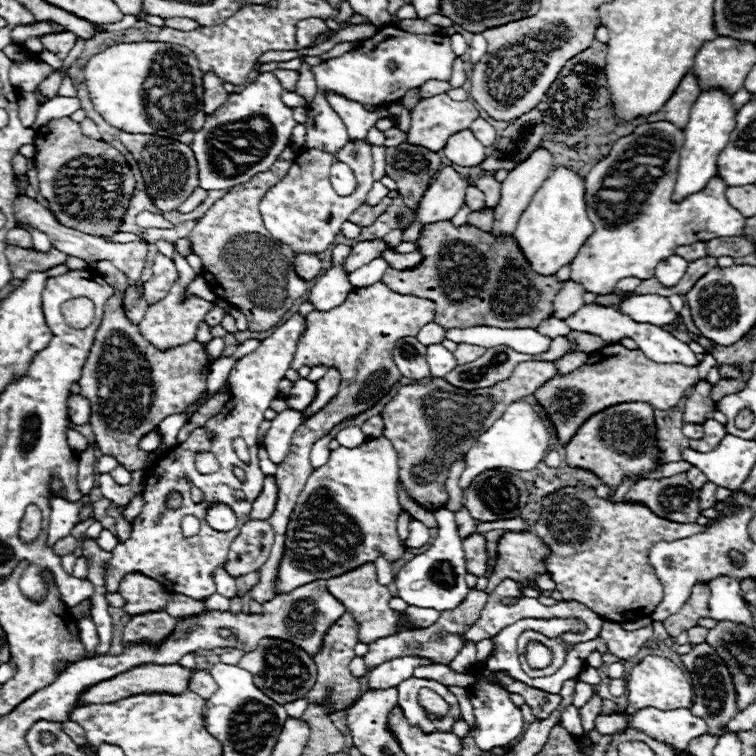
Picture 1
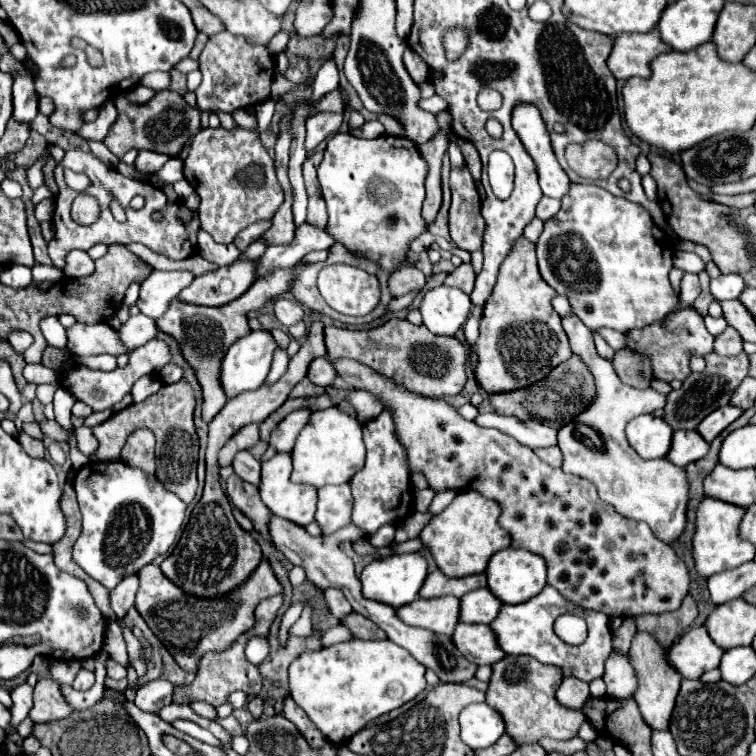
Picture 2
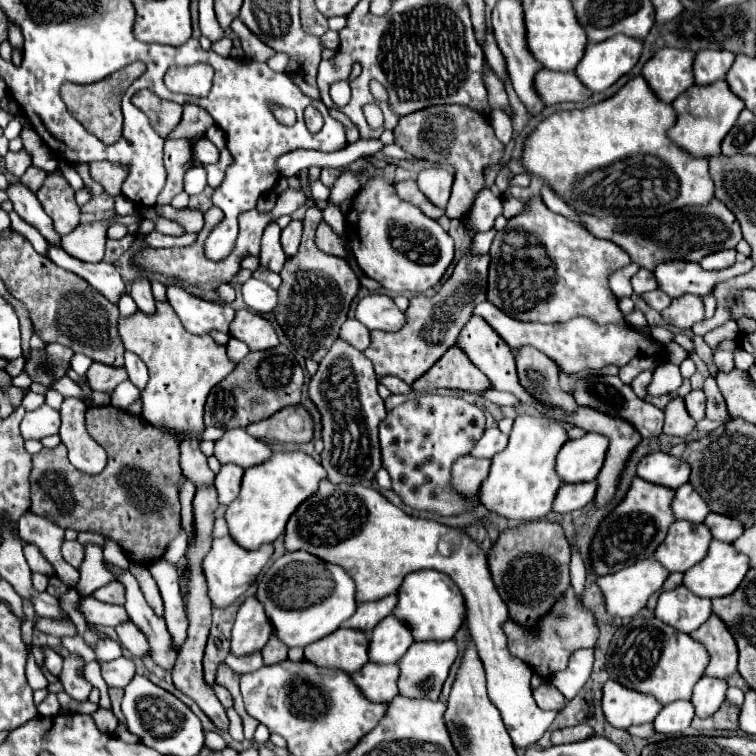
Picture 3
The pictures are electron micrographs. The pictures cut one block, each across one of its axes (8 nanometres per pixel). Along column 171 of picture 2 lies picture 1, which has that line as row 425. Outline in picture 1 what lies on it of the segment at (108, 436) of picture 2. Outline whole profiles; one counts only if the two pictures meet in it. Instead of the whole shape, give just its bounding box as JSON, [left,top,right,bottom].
[382,362,556,510]

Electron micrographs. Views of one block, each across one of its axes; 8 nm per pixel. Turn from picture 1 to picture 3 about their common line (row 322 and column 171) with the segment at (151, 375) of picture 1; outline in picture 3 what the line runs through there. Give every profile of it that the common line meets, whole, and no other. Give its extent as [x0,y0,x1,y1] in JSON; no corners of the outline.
[132,90,182,138]

